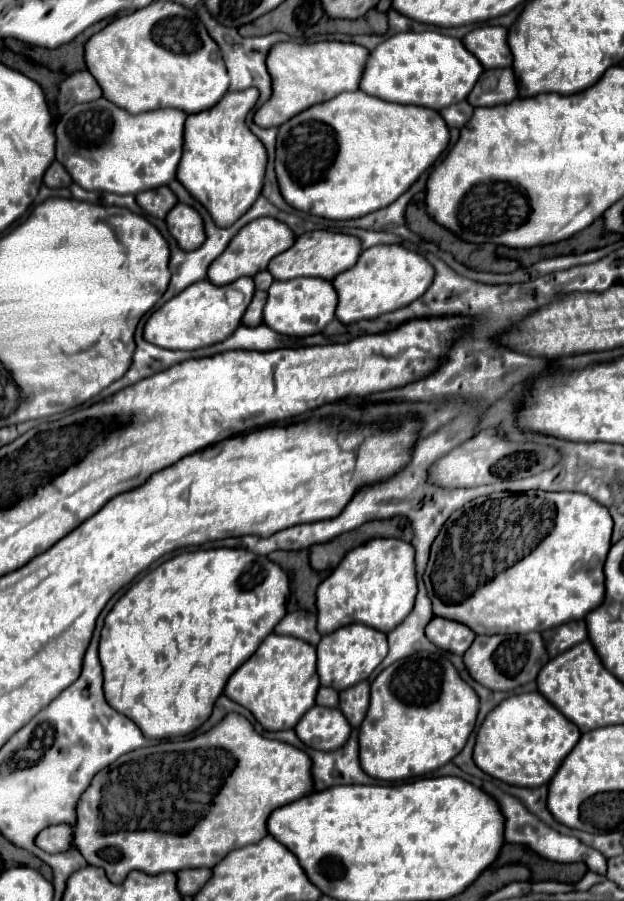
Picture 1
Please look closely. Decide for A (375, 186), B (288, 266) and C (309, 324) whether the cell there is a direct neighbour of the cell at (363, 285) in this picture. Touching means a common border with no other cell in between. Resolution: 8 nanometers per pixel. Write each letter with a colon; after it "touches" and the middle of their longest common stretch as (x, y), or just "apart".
A: apart
B: touches (350, 267)
C: touches (336, 298)

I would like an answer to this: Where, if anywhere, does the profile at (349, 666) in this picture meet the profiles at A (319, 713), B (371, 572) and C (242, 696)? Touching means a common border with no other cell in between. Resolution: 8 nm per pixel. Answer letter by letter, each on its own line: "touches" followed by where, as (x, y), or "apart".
A: apart
B: touches (359, 623)
C: touches (316, 666)

